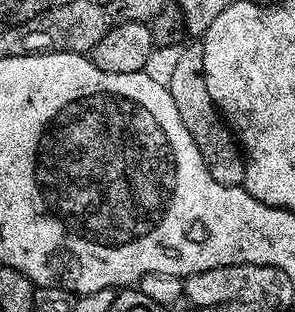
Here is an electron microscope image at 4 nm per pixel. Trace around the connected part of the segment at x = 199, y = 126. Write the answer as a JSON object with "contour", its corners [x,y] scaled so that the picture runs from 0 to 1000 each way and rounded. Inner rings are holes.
{"contour":[[[634,141],[607,160],[600,221],[586,228],[586,244],[563,282],[586,308],[586,333],[600,333],[600,372],[614,372],[614,397],[627,397],[627,410],[641,410],[641,436],[654,436],[722,577],[766,596],[814,593],[837,535],[831,494],[800,433],[786,426],[756,369],[742,362],[742,343],[708,308],[708,282],[688,253],[685,144],[644,147]]]}

